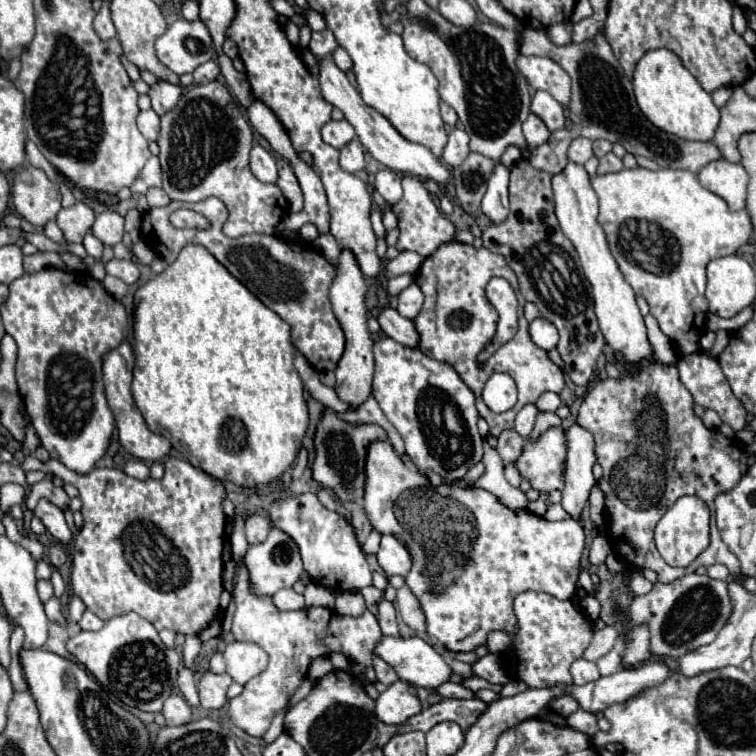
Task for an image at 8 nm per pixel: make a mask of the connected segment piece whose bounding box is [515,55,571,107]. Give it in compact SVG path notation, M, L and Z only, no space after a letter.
M519 55L515 63L533 89L549 91L563 107L569 105L571 79L561 65L557 65L549 57L525 57L525 55Z

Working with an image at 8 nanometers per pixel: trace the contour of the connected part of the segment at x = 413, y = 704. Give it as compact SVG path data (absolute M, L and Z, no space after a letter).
M395 681L377 697L375 715L383 723L399 725L405 723L411 715L417 715L419 711L421 703L415 695L409 693L409 685L405 681Z

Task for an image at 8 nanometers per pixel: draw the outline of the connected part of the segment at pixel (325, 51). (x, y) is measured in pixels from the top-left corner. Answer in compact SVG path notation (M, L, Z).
M325 29L325 31L319 31L319 33L311 35L309 49L313 51L315 57L321 59L325 55L331 55L335 49L339 49L339 43L335 41L335 35L329 29Z

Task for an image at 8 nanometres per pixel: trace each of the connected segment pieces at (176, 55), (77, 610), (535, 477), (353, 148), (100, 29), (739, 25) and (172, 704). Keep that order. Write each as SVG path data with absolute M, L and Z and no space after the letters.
M177 19L155 39L155 53L175 75L193 73L195 67L213 59L213 39L201 19Z
M73 597L71 605L69 605L69 619L71 619L73 623L77 623L77 621L81 619L83 611L85 611L85 605L83 605L83 601L81 601L79 597Z
M551 427L537 439L527 439L515 467L521 477L537 491L563 489L563 463L565 463L565 431Z
M353 139L351 143L347 143L343 149L341 149L341 169L347 171L347 173L357 173L361 169L365 169L365 163L363 163L363 145L359 139Z
M103 1L103 7L101 11L95 15L95 33L103 39L103 41L109 41L115 37L115 27L113 27L113 21L111 21L111 15L109 15L109 3Z
M733 2L731 3L733 7L733 28L737 31L737 33L742 35L747 29L747 21L744 17L743 9L739 5L734 4Z
M171 693L171 697L167 697L167 701L163 705L163 717L165 717L167 725L185 725L185 723L193 721L191 707L179 693Z

